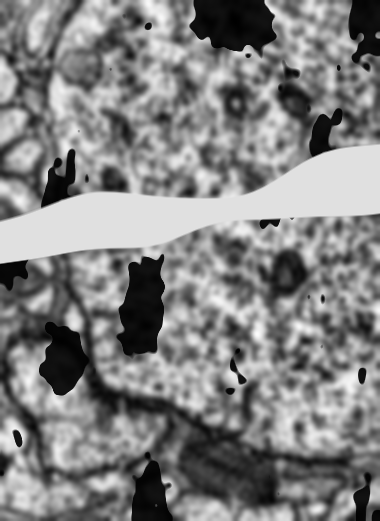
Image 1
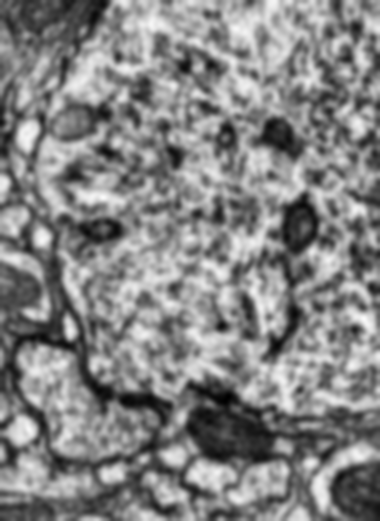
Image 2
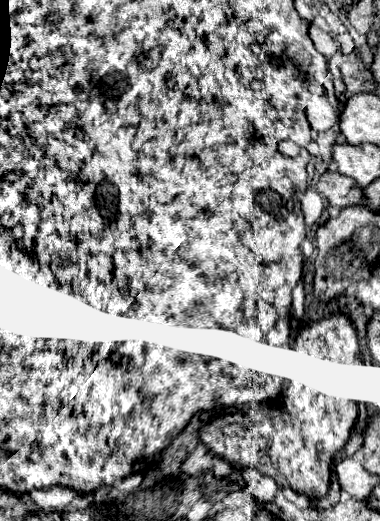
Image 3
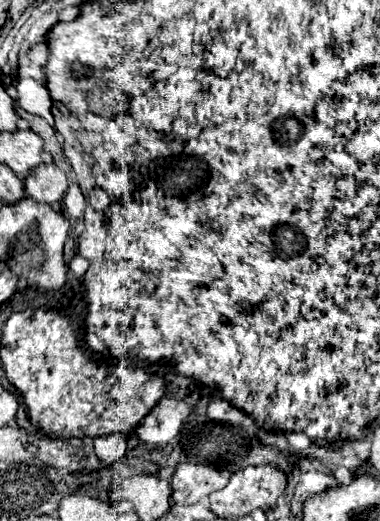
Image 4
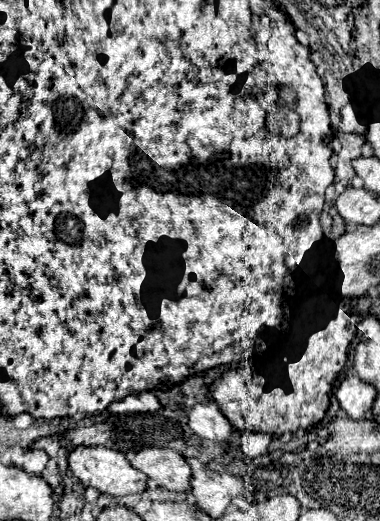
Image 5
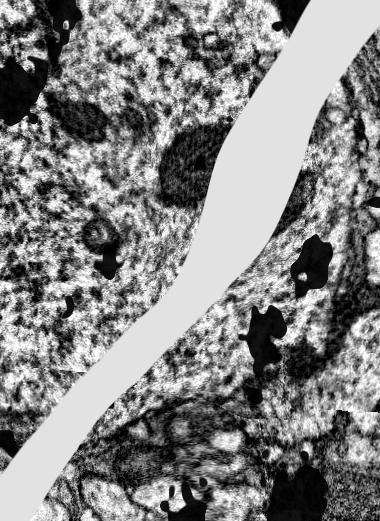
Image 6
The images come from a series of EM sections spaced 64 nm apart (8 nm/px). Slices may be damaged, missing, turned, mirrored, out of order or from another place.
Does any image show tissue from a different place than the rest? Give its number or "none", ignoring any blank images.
none

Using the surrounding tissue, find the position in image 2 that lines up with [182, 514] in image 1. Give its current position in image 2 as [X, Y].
[194, 478]

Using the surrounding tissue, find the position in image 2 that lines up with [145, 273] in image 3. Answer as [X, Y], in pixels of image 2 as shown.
[253, 302]

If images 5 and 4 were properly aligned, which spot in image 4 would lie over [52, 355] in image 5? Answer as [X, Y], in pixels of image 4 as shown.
[319, 375]

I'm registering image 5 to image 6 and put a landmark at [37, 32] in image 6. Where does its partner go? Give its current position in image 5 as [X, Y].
[66, 48]

